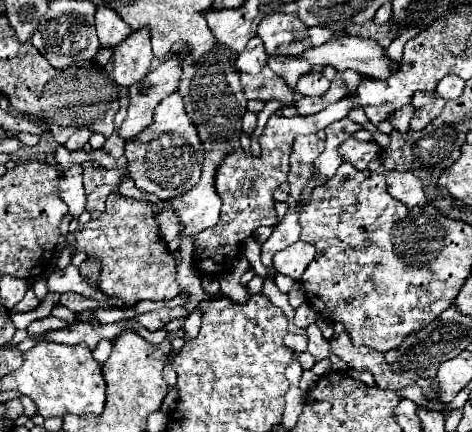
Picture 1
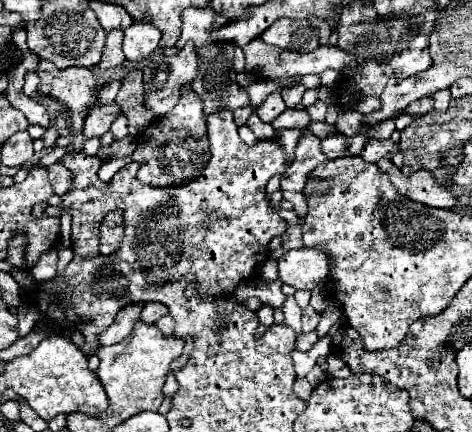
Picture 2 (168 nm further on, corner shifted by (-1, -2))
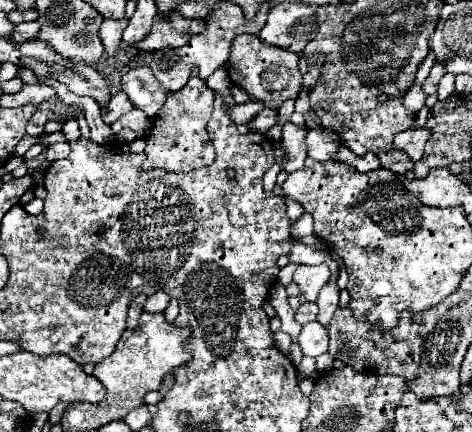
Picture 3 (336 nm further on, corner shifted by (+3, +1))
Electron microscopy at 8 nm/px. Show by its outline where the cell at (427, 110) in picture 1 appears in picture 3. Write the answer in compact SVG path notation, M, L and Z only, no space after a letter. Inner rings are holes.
M444 74L438 84L438 100L446 100L450 94L454 94L454 76Z

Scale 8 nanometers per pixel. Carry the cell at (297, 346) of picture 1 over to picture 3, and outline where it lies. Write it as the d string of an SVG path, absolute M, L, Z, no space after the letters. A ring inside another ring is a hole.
M310 322L302 328L298 336L298 344L304 356L320 356L328 352L328 330L320 322Z

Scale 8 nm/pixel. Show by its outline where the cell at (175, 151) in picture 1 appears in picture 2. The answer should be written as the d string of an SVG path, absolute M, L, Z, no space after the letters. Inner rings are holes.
M190 83L182 87L182 97L178 105L166 115L154 119L144 129L144 133L138 135L132 159L140 163L138 179L142 183L152 183L160 187L182 187L184 183L190 183L206 167L210 159L210 141L206 135L204 103L192 91Z

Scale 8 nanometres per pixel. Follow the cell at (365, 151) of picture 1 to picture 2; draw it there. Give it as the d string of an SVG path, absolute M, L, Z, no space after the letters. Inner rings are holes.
M370 139L364 149L362 149L362 159L368 163L376 163L382 157L392 159L396 153L400 151L400 145L394 141L378 141L378 139Z

